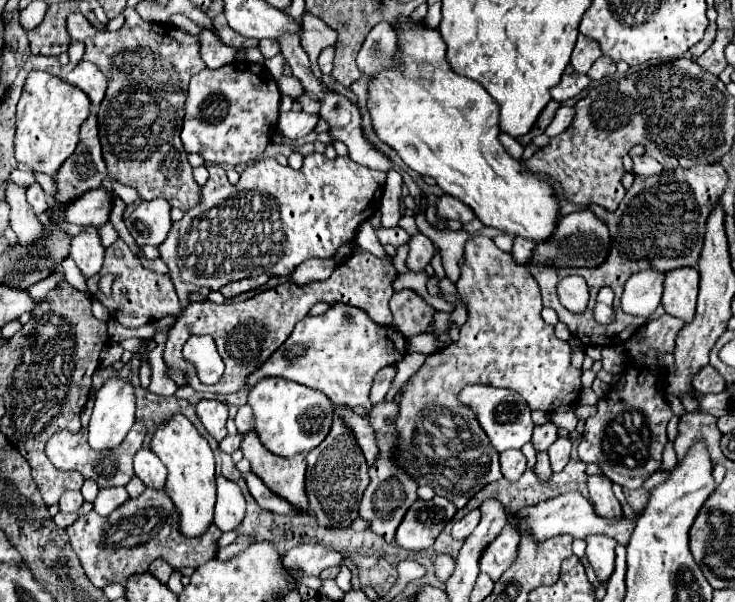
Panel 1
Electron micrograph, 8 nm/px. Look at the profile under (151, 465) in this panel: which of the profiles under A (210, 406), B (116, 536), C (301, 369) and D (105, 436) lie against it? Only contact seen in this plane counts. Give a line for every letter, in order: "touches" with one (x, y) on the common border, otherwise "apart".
A: apart
B: touches (154, 488)
C: apart
D: apart

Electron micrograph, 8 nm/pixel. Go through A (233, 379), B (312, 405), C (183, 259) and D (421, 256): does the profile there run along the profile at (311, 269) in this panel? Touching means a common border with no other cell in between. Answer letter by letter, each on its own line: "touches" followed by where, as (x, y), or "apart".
A: touches (313, 280)
B: apart
C: touches (310, 258)
D: apart

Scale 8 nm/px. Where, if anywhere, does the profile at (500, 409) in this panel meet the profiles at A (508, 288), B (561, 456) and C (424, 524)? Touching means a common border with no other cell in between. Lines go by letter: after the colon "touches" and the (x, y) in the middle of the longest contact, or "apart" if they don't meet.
A: touches (474, 415)
B: apart
C: apart

